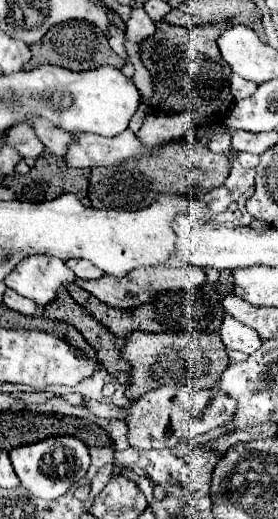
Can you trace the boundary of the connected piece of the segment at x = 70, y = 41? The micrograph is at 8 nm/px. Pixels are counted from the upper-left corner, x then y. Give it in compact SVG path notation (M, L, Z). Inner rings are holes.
M80 19L78 21L64 21L60 25L54 25L42 37L42 41L38 41L30 47L30 51L32 51L32 59L24 67L26 71L36 69L40 65L48 65L48 63L58 65L58 67L68 69L68 71L90 71L90 69L98 69L100 65L112 65L116 69L124 67L124 59L118 57L110 49L104 31L96 25L92 25L90 21L80 21Z

